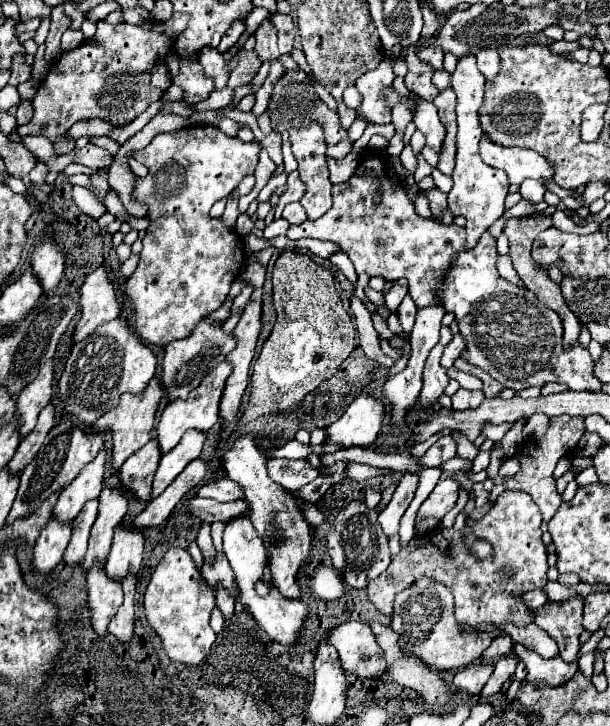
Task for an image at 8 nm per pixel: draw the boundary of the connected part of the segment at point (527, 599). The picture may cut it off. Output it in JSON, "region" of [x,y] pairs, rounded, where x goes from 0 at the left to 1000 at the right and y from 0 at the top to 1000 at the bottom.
{"region":[[[889,811],[866,814],[866,817],[859,817],[859,820],[856,820],[856,825],[859,825],[859,831],[862,831],[869,839],[879,839],[879,836],[885,836],[885,833],[892,833],[892,831],[895,831],[895,820],[892,820],[892,814],[889,814]]]}

